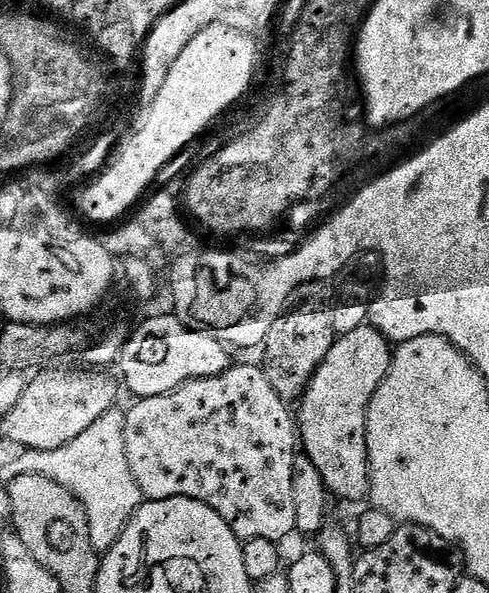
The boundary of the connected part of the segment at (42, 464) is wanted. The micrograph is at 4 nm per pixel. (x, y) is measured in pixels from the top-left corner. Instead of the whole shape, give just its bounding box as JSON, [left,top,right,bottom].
[17,412,144,555]

